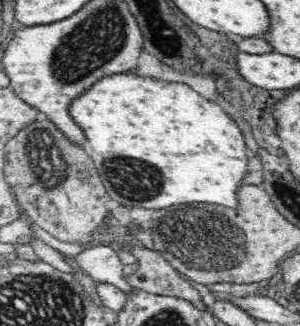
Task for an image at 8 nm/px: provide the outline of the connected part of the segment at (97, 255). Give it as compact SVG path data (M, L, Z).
M94 246L84 249L75 255L75 265L90 275L95 282L111 283L125 295L130 294L135 287L129 285L122 275L123 264L119 260L118 253L111 246Z

